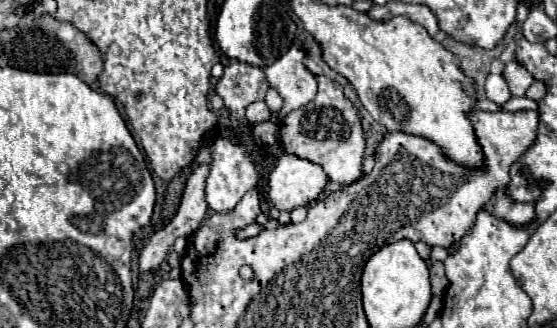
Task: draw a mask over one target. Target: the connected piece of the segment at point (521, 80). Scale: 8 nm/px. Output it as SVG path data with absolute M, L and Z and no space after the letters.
M509 62L505 64L505 80L511 88L511 96L525 96L525 92L529 90L529 86L533 84L533 76L527 72L525 66L517 64L517 62Z

